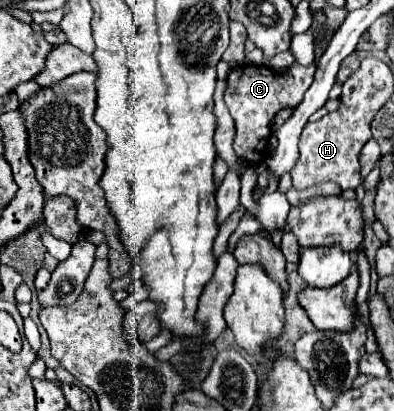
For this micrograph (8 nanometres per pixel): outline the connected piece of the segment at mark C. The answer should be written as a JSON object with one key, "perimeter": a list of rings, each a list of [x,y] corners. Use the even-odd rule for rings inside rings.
{"perimeter":[[[294,63],[290,67],[288,75],[280,75],[270,67],[264,65],[242,65],[234,67],[228,73],[228,85],[224,93],[224,101],[230,109],[230,115],[236,123],[236,137],[234,137],[234,151],[240,159],[248,163],[258,163],[266,155],[268,139],[270,139],[270,121],[272,117],[284,109],[284,107],[296,107],[308,87],[314,81],[314,71],[316,65],[312,63],[310,67],[302,67]]]}

